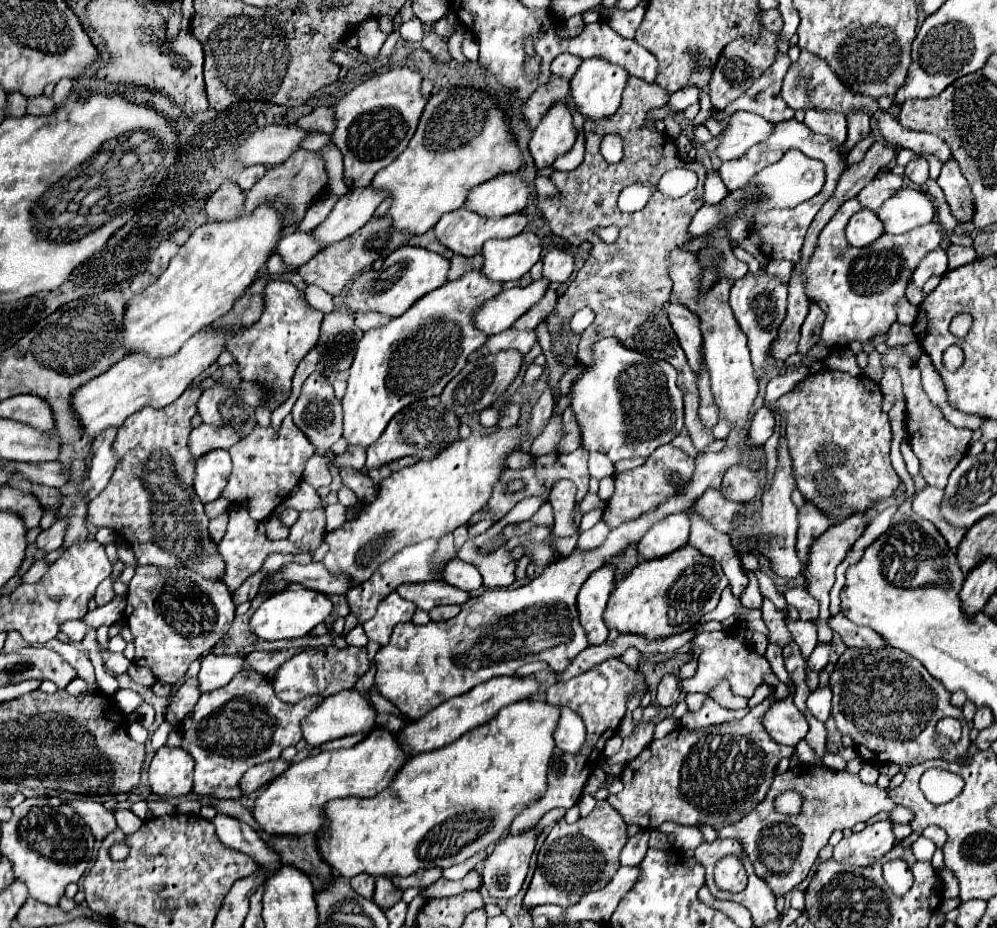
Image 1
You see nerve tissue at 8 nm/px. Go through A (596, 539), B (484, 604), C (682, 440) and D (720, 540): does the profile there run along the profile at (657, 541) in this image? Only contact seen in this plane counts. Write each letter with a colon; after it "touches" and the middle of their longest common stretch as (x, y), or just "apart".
A: apart
B: touches (657, 521)
C: apart
D: touches (689, 527)

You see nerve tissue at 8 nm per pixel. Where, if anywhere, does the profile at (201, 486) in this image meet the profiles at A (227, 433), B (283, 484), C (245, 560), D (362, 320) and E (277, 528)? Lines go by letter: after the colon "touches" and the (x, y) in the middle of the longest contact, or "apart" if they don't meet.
A: touches (212, 450)
B: touches (230, 472)
C: apart
D: apart
E: apart

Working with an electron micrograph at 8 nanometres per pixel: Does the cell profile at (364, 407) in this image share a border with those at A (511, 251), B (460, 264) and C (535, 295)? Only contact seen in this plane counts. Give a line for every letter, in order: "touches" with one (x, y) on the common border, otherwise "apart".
A: touches (491, 278)
B: touches (463, 274)
C: touches (479, 310)

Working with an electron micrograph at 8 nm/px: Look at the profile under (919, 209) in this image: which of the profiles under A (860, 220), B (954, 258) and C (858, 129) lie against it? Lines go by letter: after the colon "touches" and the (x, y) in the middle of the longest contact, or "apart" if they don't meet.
A: touches (880, 221)
B: apart
C: apart

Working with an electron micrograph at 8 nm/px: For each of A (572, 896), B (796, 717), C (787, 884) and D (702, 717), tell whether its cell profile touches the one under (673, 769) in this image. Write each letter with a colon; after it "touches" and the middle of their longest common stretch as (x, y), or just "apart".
A: touches (617, 811)
B: touches (767, 732)
C: touches (753, 809)
D: touches (713, 725)

